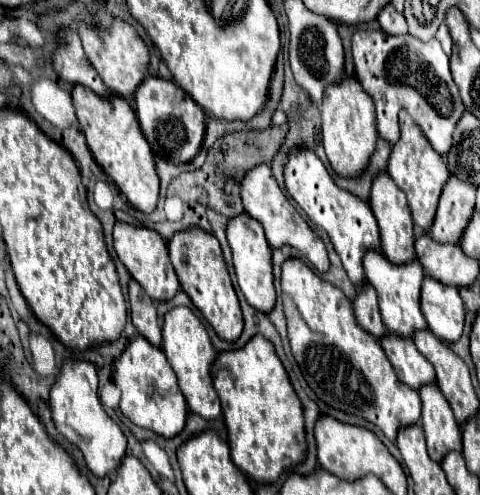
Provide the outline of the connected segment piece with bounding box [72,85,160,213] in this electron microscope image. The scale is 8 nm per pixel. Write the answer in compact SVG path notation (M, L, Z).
M80 85L72 89L72 105L96 163L116 183L120 193L126 195L132 207L142 213L152 213L156 209L160 181L154 169L152 151L148 149L148 141L144 141L144 135L140 133L138 117L132 107L118 95L100 97Z

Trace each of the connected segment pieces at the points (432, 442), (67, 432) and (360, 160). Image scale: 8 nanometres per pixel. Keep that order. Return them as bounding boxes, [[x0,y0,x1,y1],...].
[[418,385,462,463],[50,359,126,477],[322,75,376,177]]

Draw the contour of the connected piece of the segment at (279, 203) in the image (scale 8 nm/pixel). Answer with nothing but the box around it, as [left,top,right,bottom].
[240,165,330,273]

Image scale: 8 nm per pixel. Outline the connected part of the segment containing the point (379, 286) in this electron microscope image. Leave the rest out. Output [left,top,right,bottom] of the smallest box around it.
[362,249,428,337]

